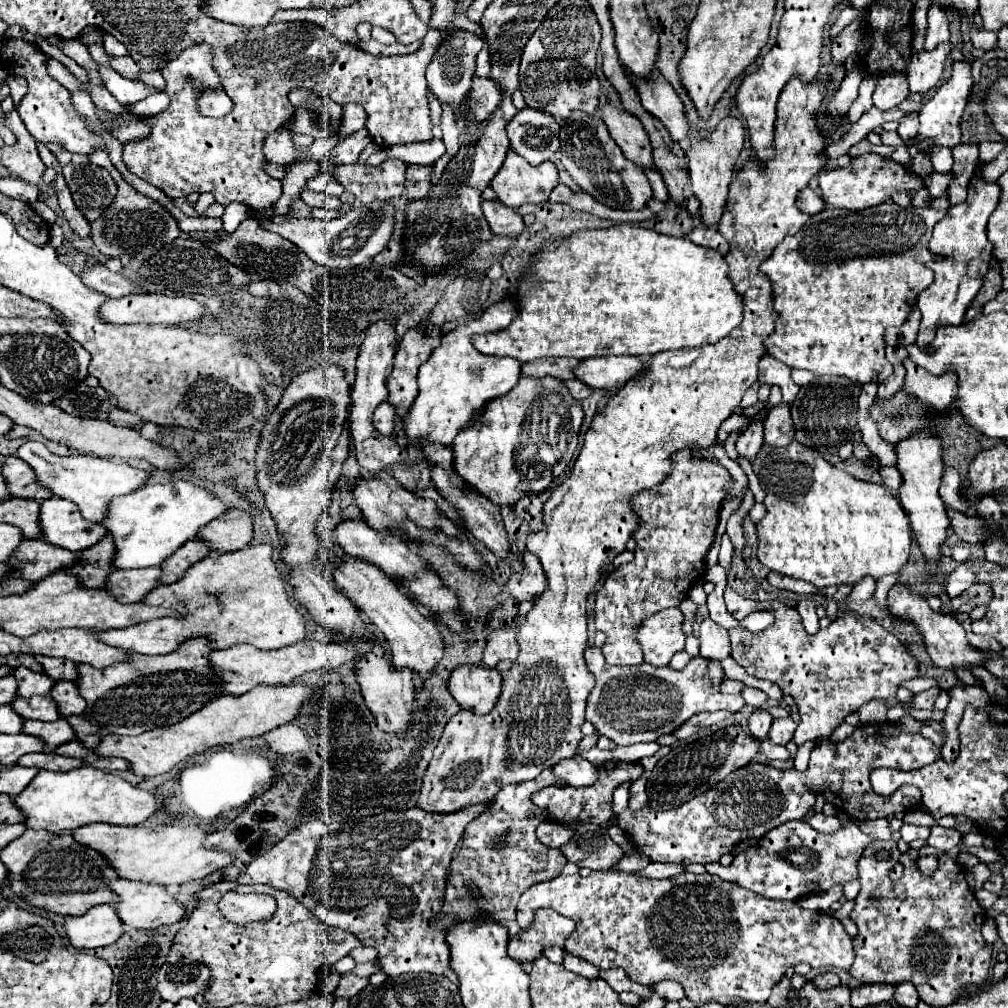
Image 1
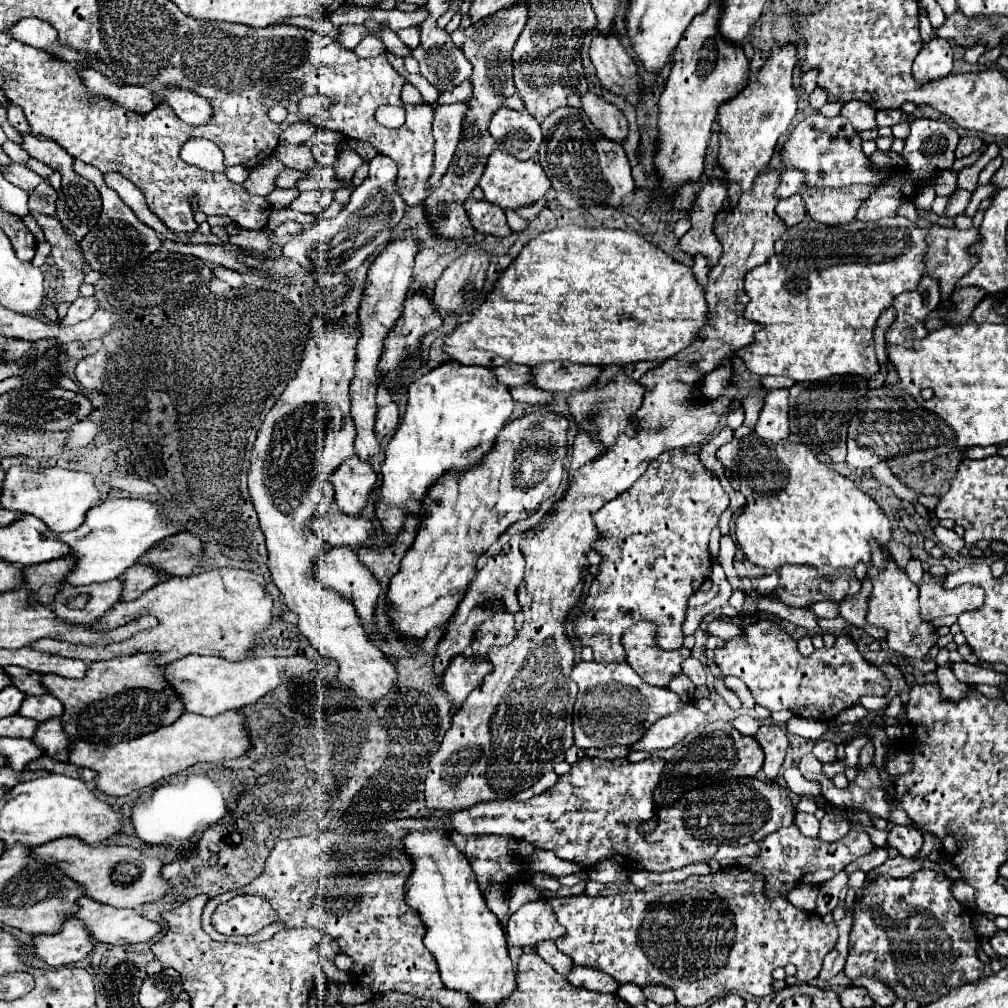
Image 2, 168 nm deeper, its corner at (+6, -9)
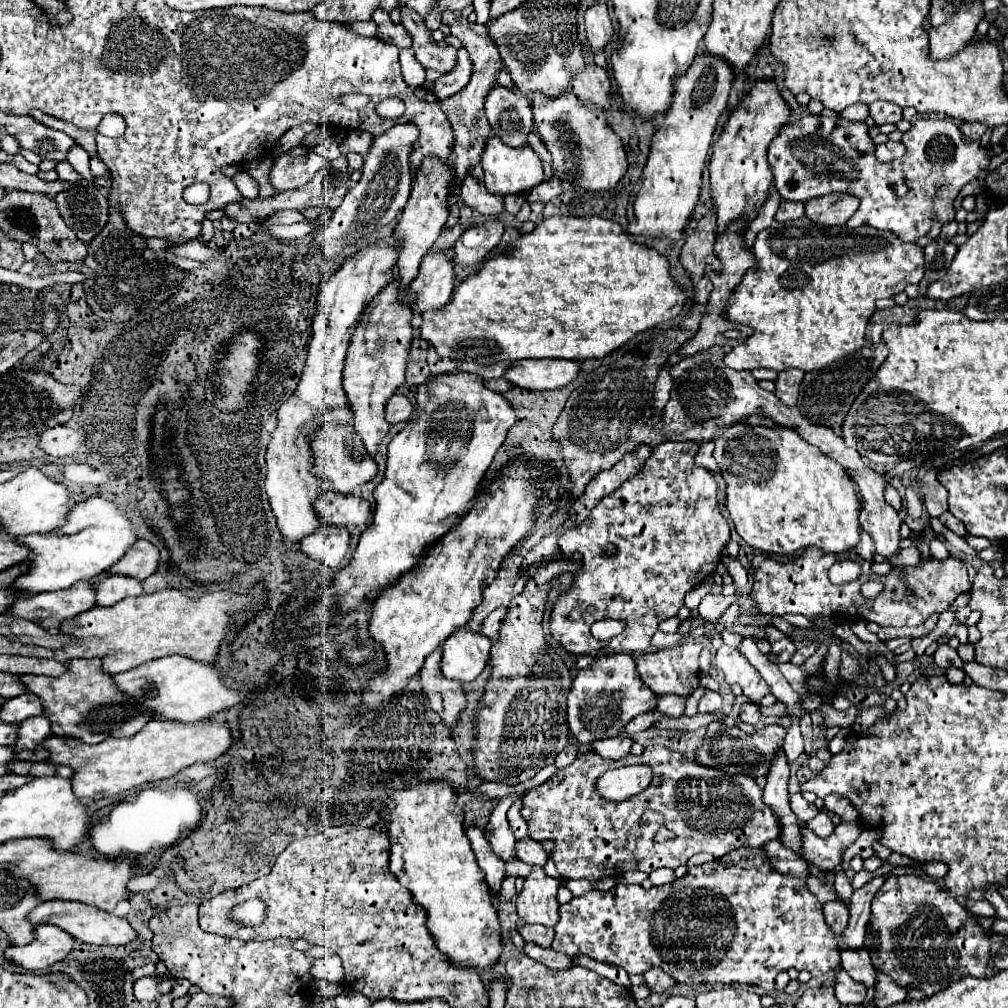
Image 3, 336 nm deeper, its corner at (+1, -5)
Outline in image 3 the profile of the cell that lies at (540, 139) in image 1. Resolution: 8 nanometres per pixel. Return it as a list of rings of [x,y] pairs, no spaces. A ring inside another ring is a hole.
[[[494,86],[486,96],[484,112],[494,136],[508,146],[526,146],[526,138],[534,130],[532,106],[526,96],[518,90]]]

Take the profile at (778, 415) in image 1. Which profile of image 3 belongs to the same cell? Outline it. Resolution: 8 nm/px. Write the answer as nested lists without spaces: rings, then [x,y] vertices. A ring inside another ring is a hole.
[[[782,370],[782,372],[778,372],[778,378],[774,380],[774,384],[776,384],[774,394],[786,406],[794,406],[796,398],[798,398],[798,388],[800,388],[802,378],[804,378],[802,370]]]

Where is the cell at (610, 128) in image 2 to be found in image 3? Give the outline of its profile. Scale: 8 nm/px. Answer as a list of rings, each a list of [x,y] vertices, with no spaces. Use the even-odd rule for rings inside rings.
[[[586,64],[586,70],[572,78],[572,90],[580,100],[590,100],[604,108],[610,98],[608,72],[596,64]]]

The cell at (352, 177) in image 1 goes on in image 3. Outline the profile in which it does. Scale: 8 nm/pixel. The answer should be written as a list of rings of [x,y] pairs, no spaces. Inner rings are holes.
[[[296,146],[276,158],[270,170],[270,184],[276,190],[300,188],[306,182],[310,182],[314,174],[326,164],[326,158],[318,156],[312,148],[308,152],[304,146]]]

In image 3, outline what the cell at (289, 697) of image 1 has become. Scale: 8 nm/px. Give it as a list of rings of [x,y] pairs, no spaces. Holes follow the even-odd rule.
[[[150,720],[138,734],[130,738],[106,738],[100,744],[84,744],[72,738],[50,736],[42,742],[48,750],[48,762],[64,764],[74,770],[72,790],[76,798],[108,798],[140,784],[156,782],[174,776],[178,770],[192,766],[194,762],[214,760],[228,750],[232,736],[222,722],[164,722]]]

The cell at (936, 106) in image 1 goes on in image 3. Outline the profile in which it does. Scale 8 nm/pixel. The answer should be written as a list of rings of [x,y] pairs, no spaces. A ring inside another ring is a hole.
[[[804,116],[796,122],[788,122],[780,128],[778,136],[772,140],[770,148],[768,148],[768,162],[772,166],[772,174],[774,174],[774,186],[778,184],[778,194],[782,200],[792,200],[792,202],[806,202],[814,196],[824,196],[824,194],[832,194],[832,192],[846,192],[846,194],[852,194],[860,200],[860,208],[854,212],[854,216],[848,220],[846,228],[854,230],[854,228],[860,228],[860,226],[872,226],[872,228],[878,228],[878,230],[890,230],[894,232],[898,238],[902,238],[902,242],[918,242],[918,238],[926,236],[928,230],[932,228],[932,222],[938,220],[940,224],[946,224],[946,222],[952,222],[954,220],[954,208],[952,208],[952,202],[956,200],[958,192],[962,190],[964,184],[972,182],[982,170],[988,168],[990,164],[990,154],[988,150],[982,146],[982,142],[970,142],[962,132],[960,128],[950,122],[950,120],[916,120],[912,124],[912,128],[908,132],[904,132],[901,142],[906,148],[906,154],[896,160],[896,162],[880,162],[876,156],[874,156],[874,144],[872,144],[872,138],[868,136],[868,126],[864,122],[850,122],[850,120],[844,120],[844,118],[826,118],[826,116]]]

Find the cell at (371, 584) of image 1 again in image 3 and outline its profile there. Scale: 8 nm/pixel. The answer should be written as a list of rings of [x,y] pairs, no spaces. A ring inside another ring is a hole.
[[[320,520],[320,526],[316,534],[308,534],[300,542],[300,550],[306,556],[320,558],[322,564],[334,568],[344,560],[346,548],[350,542],[350,532],[344,526],[326,526],[326,522]]]

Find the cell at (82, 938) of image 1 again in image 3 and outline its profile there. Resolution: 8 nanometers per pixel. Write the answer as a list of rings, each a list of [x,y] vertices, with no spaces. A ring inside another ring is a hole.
[[[36,926],[34,940],[26,946],[8,946],[4,950],[4,958],[30,970],[46,970],[48,966],[66,958],[66,954],[74,948],[74,938],[56,926]]]

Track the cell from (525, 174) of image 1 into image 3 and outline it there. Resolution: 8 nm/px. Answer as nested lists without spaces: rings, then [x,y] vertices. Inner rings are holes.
[[[490,136],[486,140],[484,152],[482,152],[482,170],[484,170],[484,182],[488,192],[492,194],[520,194],[520,192],[528,192],[530,188],[534,188],[536,184],[540,184],[544,180],[544,170],[542,170],[542,162],[540,158],[534,154],[534,150],[530,150],[530,146],[522,146],[522,148],[510,148],[506,146],[502,140],[498,140],[496,136]]]

